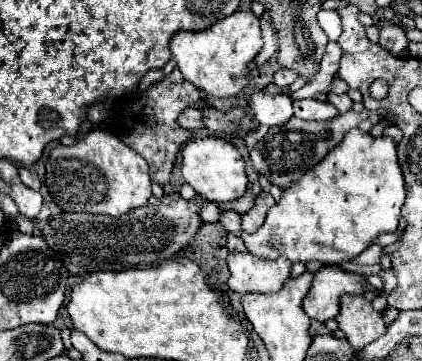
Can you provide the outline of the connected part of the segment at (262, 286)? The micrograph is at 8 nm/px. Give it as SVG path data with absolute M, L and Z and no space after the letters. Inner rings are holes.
M230 253L228 287L234 293L278 293L290 279L292 263L286 257L266 261L250 253Z

